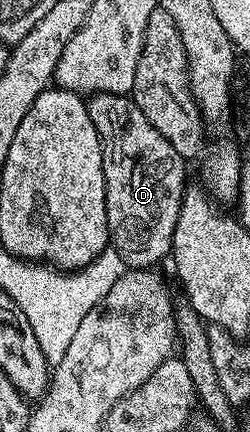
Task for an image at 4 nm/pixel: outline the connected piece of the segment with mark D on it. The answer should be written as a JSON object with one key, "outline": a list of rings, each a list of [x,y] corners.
{"outline":[[[95,94],[89,99],[88,105],[92,124],[100,136],[100,144],[102,145],[102,167],[104,168],[104,184],[106,185],[106,219],[110,233],[109,245],[120,256],[123,267],[135,270],[157,267],[159,265],[157,262],[165,254],[167,257],[172,250],[172,236],[176,232],[176,220],[180,216],[180,204],[188,185],[188,179],[186,179],[187,159],[182,158],[180,152],[176,152],[176,148],[172,148],[172,144],[168,140],[164,140],[164,136],[160,136],[160,132],[156,132],[156,128],[152,128],[152,124],[148,124],[148,116],[144,116],[144,112],[140,112],[140,108],[134,103],[133,97],[125,94]]]}

